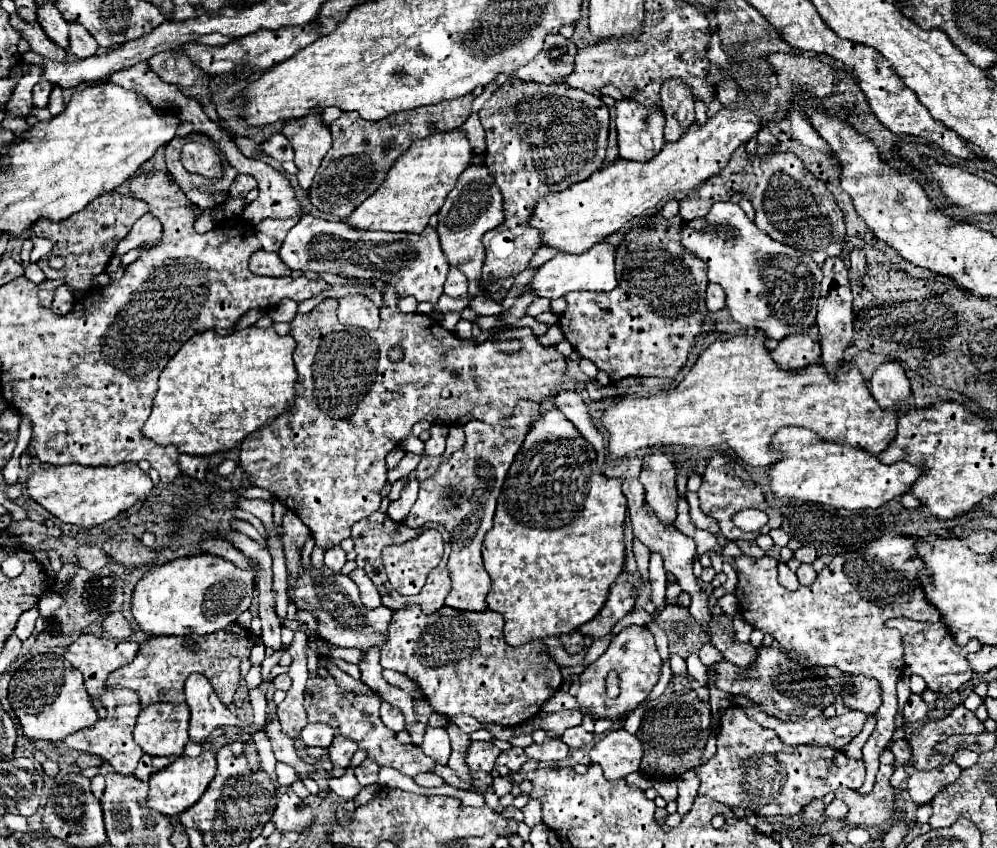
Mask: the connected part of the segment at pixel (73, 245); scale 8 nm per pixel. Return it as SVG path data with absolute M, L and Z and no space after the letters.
M103 193L87 205L87 209L81 209L79 213L63 219L63 221L47 221L41 217L41 221L35 221L33 231L37 237L47 237L53 243L51 253L63 257L65 265L63 269L49 267L49 259L43 257L37 261L37 265L43 269L47 279L65 279L67 285L73 289L89 289L93 285L93 277L103 273L109 259L113 257L113 251L117 243L129 233L133 223L147 211L147 205L129 193Z

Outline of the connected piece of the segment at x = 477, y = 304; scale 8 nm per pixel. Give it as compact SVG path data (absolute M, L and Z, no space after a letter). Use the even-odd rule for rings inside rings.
M477 295L473 301L471 301L471 309L480 316L497 316L501 311L501 305L485 295Z

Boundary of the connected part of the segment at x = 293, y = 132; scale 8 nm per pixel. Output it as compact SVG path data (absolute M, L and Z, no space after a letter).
M311 113L311 117L299 117L283 125L283 135L291 141L295 151L295 165L299 169L299 185L311 187L313 175L331 147L329 127L323 123L323 113Z

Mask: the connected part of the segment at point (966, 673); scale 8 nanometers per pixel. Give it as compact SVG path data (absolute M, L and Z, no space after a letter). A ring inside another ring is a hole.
M906 617L892 618L885 622L888 628L898 629L905 647L905 675L919 675L925 679L927 687L939 697L947 697L957 691L963 683L973 677L973 669L967 661L967 653L979 651L981 643L971 641L967 647L959 647L943 623L923 623Z

